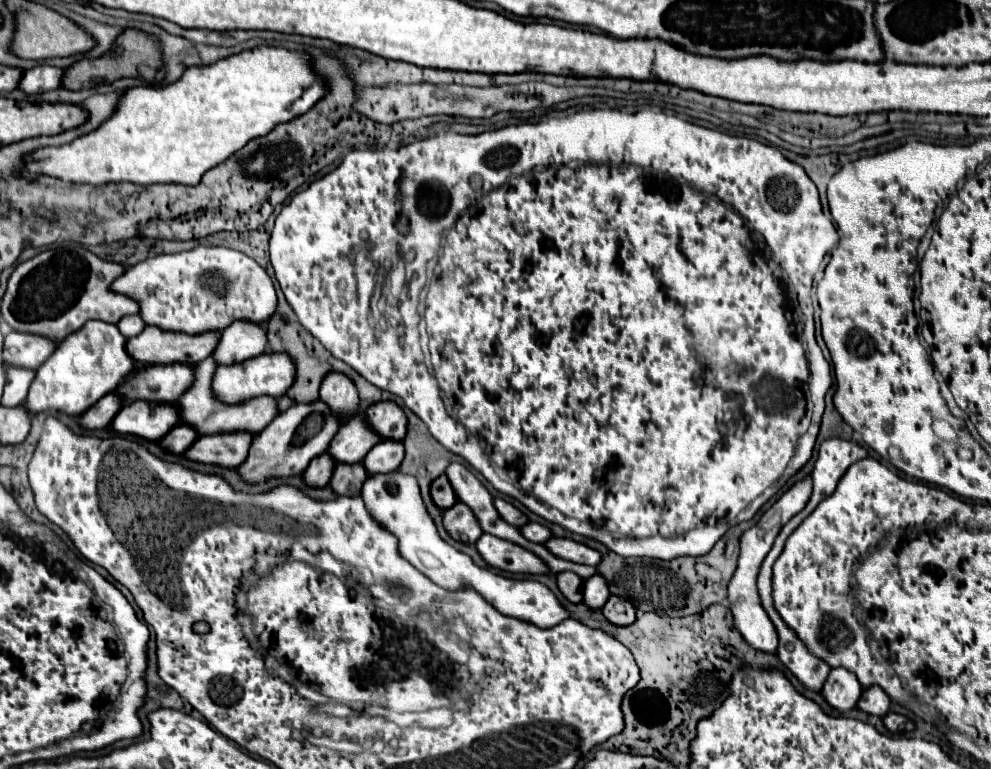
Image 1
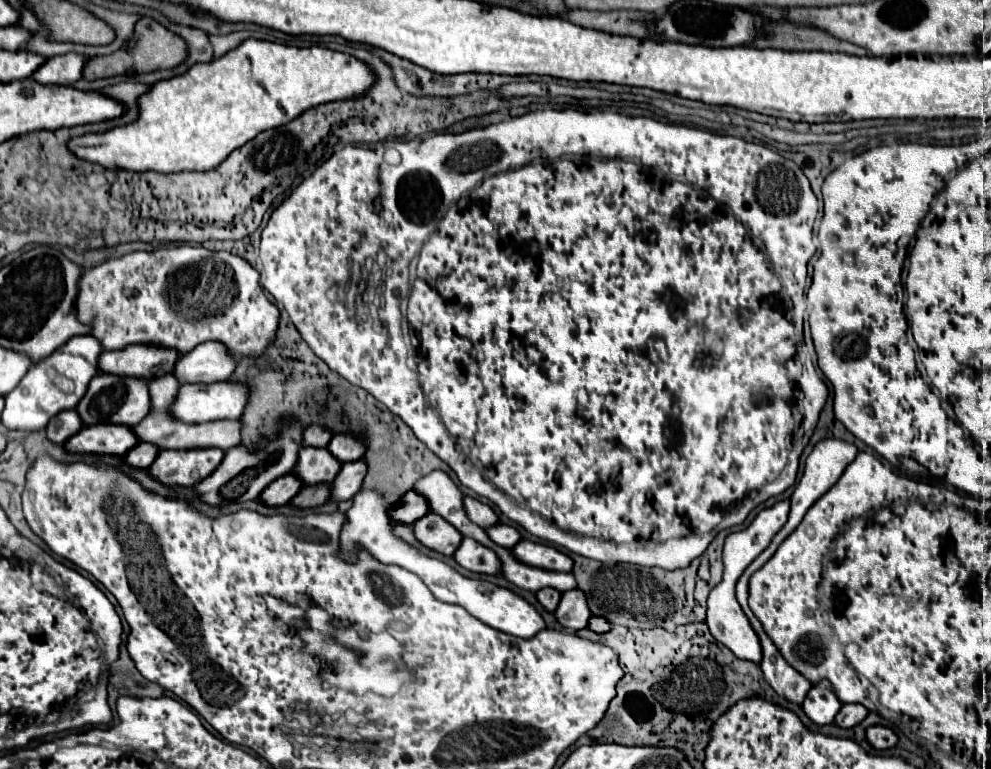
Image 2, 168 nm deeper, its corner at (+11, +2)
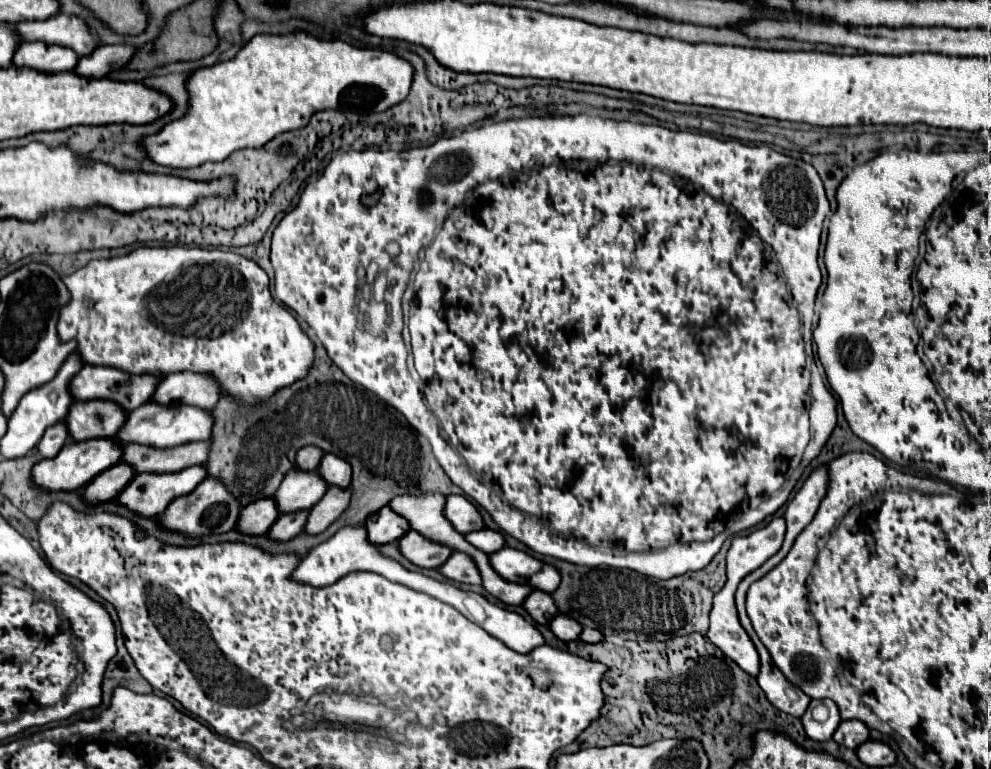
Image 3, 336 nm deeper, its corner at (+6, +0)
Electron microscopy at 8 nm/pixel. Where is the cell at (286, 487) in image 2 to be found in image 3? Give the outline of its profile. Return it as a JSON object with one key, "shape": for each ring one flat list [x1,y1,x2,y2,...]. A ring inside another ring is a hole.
{"shape":[[274,498,256,500,254,504,248,504,240,512,238,528,246,534,264,534,276,522,278,514,280,514,280,510,278,510,278,504]]}

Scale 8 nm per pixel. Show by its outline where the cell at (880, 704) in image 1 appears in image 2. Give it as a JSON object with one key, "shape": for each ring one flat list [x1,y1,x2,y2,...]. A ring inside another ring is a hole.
{"shape":[[843,704,839,714,835,716,835,724,849,730,849,728,857,726,865,716,867,716,865,706,861,706,861,704]]}

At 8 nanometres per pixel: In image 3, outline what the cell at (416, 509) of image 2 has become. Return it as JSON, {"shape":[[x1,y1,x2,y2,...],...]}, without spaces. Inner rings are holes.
{"shape":[[384,506,380,512,372,514,366,520,366,530,374,544,386,544,402,538,410,530,410,524,408,520,398,516,390,506]]}

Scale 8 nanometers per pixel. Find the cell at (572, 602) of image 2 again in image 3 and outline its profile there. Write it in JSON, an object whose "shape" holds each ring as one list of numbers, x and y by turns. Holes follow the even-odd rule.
{"shape":[[558,614,552,622,550,622,550,630,560,638,560,640,576,640,578,636,580,636,580,632,582,632,582,624,576,620,572,620,572,618,566,618,566,616,562,616,562,614]]}

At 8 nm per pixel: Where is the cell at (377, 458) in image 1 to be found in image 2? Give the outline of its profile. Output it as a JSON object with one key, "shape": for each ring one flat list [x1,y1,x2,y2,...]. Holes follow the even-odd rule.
{"shape":[[363,460,343,464,339,474,331,482,331,496,329,496,329,500,343,502,343,500,353,498,361,490,361,482,363,482,365,474,367,474,367,466,365,466]]}

